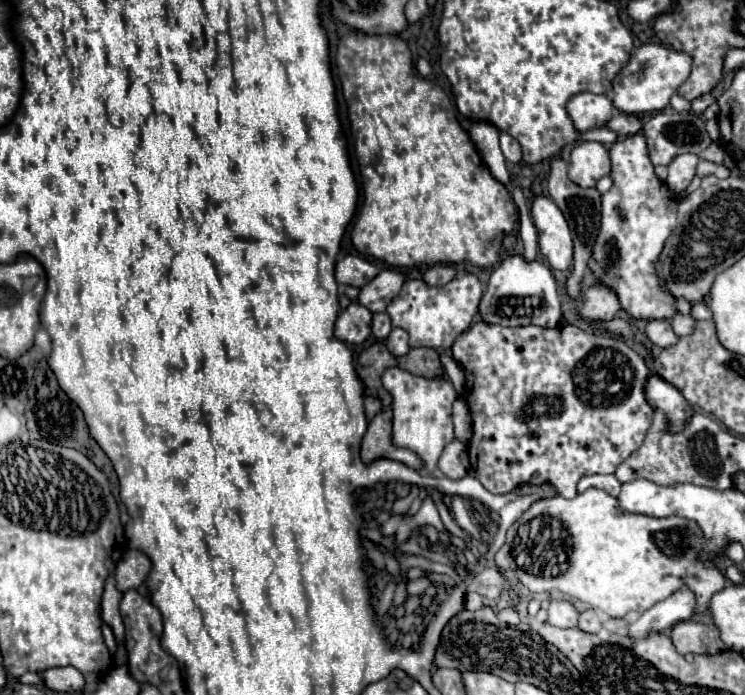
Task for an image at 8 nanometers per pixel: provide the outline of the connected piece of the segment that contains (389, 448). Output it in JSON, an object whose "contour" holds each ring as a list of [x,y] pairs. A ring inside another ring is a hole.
{"contour":[[[382,409],[368,425],[368,431],[364,433],[362,439],[362,449],[360,449],[362,461],[370,463],[374,459],[394,459],[404,465],[408,465],[414,471],[424,471],[424,461],[410,449],[396,447],[392,443],[392,409]]]}

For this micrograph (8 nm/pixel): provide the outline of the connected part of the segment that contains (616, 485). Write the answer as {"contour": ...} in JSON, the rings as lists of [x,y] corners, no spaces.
{"contour":[[[606,473],[606,475],[588,475],[588,477],[582,477],[578,481],[578,493],[584,493],[590,487],[604,489],[606,493],[610,493],[614,497],[620,493],[620,481],[612,473]]]}

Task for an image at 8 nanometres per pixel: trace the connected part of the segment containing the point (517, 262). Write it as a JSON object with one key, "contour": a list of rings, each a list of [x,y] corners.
{"contour":[[[508,255],[500,265],[494,267],[478,309],[482,321],[488,325],[556,327],[562,319],[560,297],[552,271],[540,261],[526,261],[522,255]]]}

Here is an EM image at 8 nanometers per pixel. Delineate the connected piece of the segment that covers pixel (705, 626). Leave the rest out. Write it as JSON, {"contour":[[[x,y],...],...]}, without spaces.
{"contour":[[[680,621],[670,629],[670,637],[680,655],[686,653],[714,655],[726,649],[724,641],[720,641],[720,633],[716,633],[716,625],[712,623]]]}

